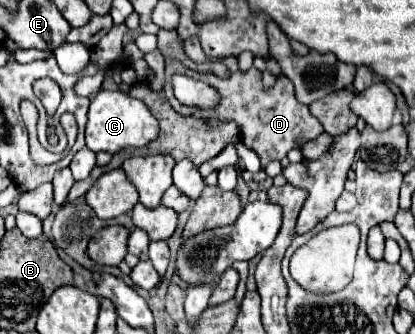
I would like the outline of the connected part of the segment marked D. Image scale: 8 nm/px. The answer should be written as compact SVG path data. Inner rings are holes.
M227 58L223 62L229 68L229 78L227 80L221 80L221 78L217 78L213 74L197 74L197 72L191 72L191 70L183 68L181 62L173 62L171 66L165 68L167 82L171 80L173 74L187 74L189 72L189 76L195 76L195 78L207 82L209 86L213 86L219 92L219 104L213 110L197 110L193 106L179 104L179 100L173 96L173 88L167 84L163 92L165 92L167 100L171 102L171 106L175 108L175 112L185 114L185 116L197 116L197 118L235 120L237 126L241 128L241 136L243 136L245 146L259 156L261 168L265 168L273 160L285 158L289 150L301 148L305 142L315 140L323 132L321 122L309 112L309 108L303 106L303 104L299 104L295 100L293 82L289 78L281 76L281 78L277 78L277 82L275 82L273 88L265 88L263 82L261 82L261 72L259 70L251 68L249 72L243 74L243 72L239 72L235 58Z

